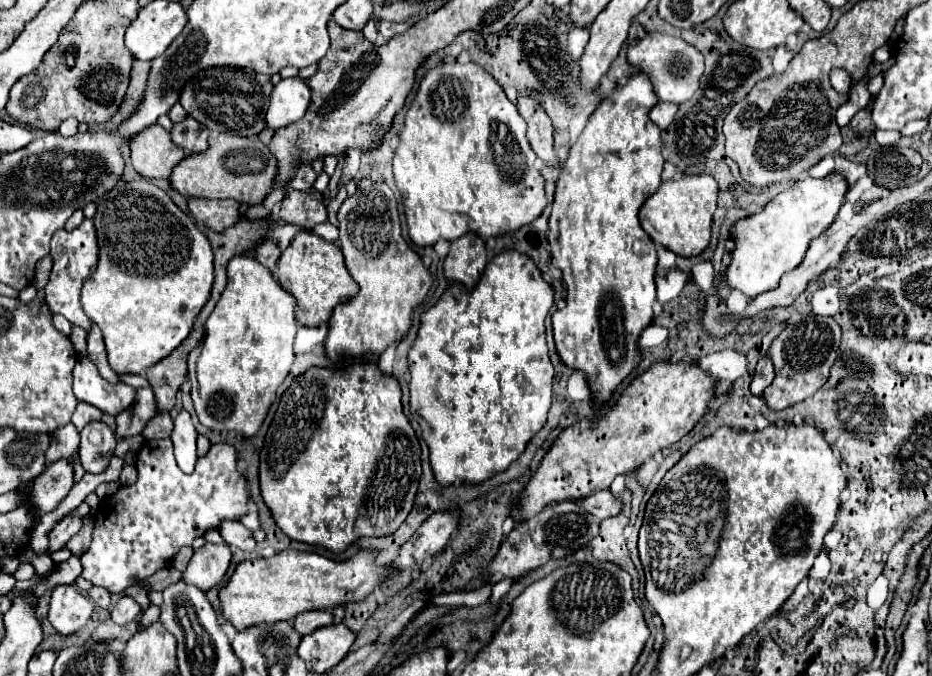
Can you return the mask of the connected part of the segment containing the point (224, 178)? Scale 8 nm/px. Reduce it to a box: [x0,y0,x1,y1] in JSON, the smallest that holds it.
[170,133,276,205]

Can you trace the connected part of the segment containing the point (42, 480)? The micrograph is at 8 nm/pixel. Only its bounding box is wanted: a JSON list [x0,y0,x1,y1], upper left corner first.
[30,461,74,515]

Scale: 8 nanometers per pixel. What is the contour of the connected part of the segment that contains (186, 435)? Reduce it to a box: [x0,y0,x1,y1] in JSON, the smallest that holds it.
[172,411,196,475]

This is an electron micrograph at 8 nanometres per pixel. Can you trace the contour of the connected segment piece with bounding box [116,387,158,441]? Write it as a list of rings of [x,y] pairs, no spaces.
[[[150,387],[138,389],[136,395],[136,403],[132,405],[132,409],[122,411],[116,417],[116,439],[124,439],[124,437],[132,437],[132,435],[140,435],[142,429],[146,427],[146,423],[158,413],[158,405],[156,405],[156,397],[154,391]]]

